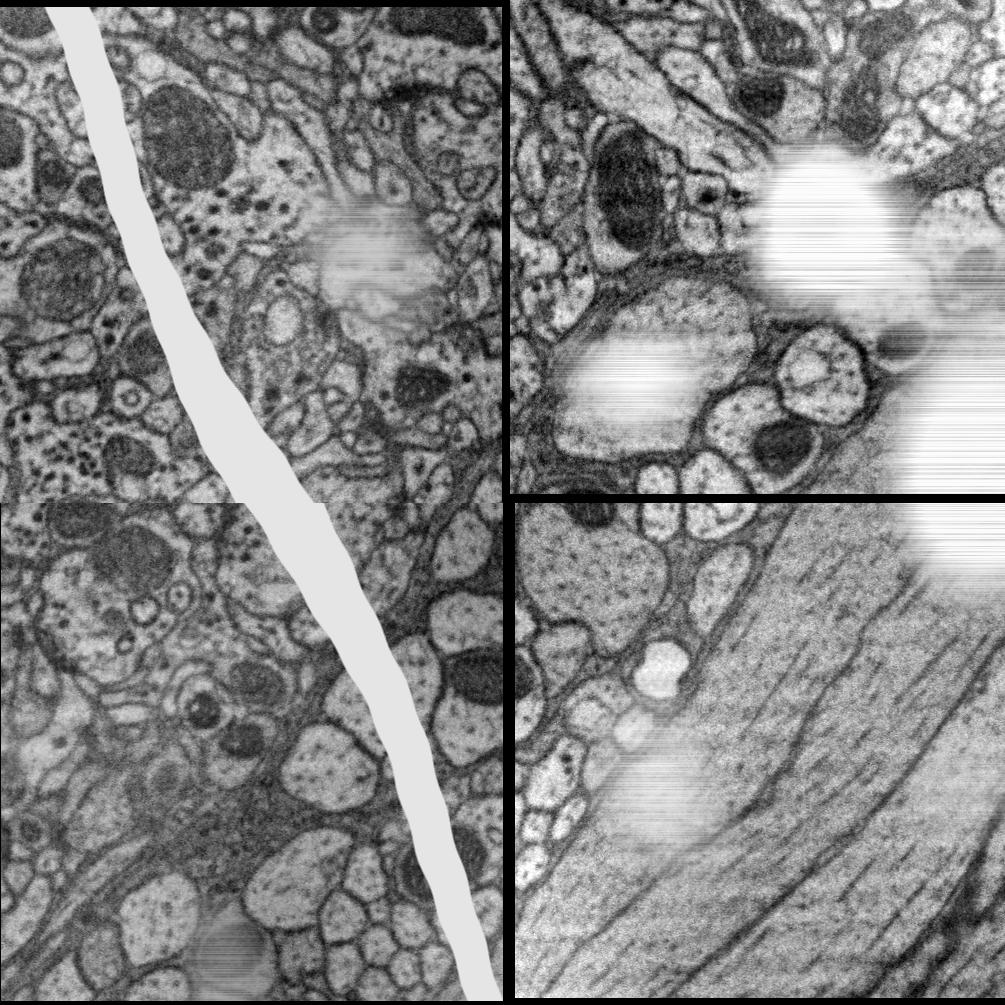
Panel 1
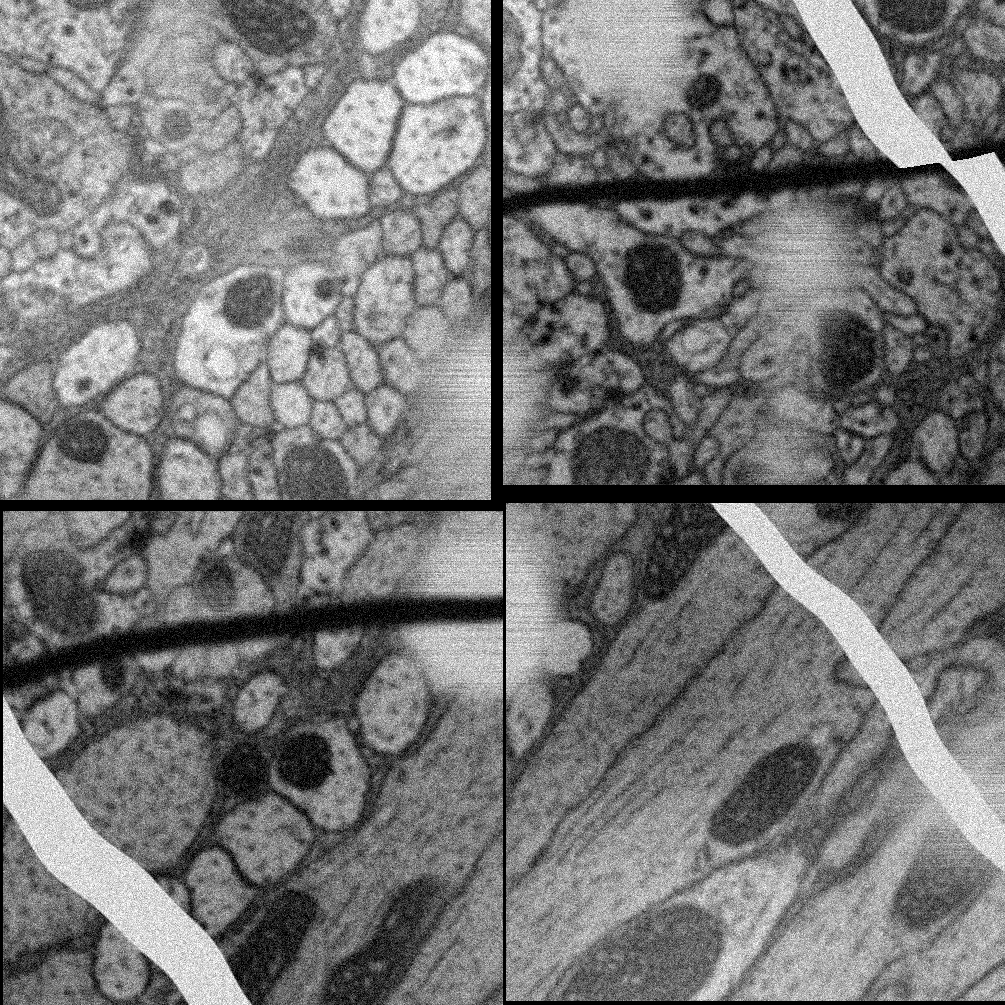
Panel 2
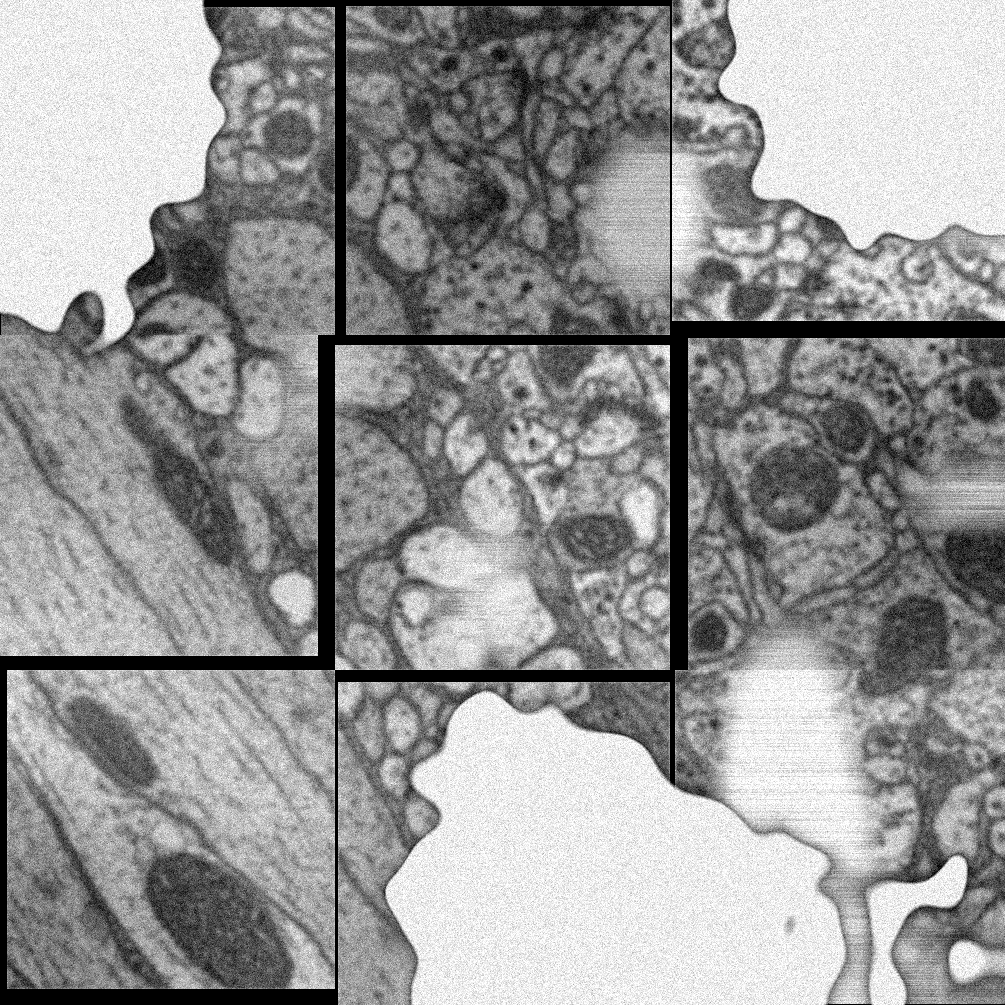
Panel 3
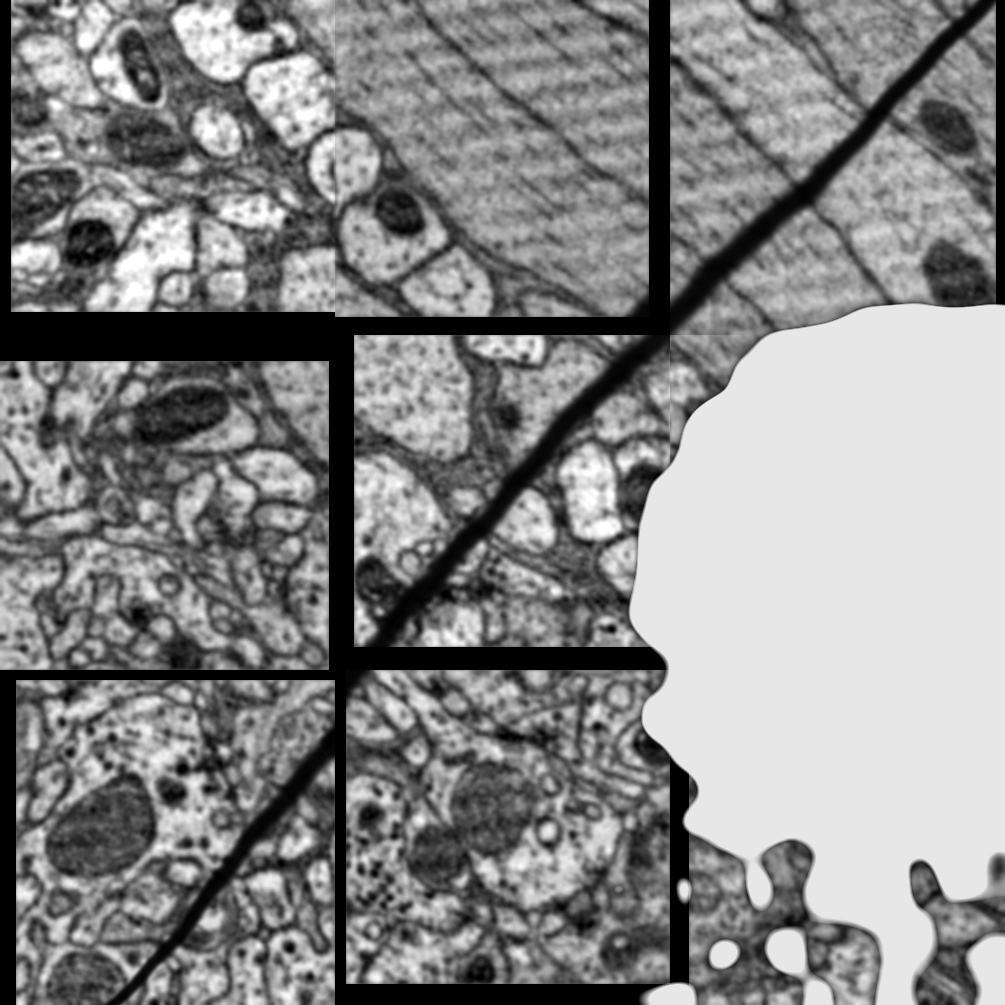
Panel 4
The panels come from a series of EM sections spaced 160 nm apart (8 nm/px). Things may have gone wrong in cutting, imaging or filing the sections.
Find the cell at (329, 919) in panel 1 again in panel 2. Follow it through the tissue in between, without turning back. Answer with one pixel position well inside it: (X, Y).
(288, 350)

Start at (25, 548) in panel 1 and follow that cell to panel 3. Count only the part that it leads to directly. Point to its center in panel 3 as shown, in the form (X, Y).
(833, 361)

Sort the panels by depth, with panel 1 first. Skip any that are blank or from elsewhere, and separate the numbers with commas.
1, 4, 3, 2

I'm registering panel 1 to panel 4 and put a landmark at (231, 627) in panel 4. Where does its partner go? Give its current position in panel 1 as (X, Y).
(428, 279)

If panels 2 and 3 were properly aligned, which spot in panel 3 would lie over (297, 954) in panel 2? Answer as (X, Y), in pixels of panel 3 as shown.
(109, 419)

